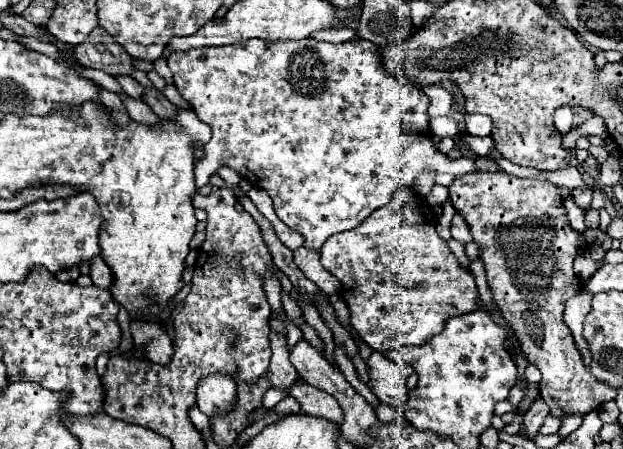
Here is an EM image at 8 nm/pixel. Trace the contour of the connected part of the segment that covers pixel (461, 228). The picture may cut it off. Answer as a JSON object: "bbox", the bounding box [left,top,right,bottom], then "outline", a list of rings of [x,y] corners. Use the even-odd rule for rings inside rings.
{"bbox":[450,213,472,243],"outline":[[[456,213],[456,215],[454,215],[454,219],[452,219],[452,227],[450,227],[450,233],[452,233],[452,237],[454,237],[454,239],[458,239],[458,241],[462,241],[462,243],[472,241],[470,225],[466,223],[466,219],[464,219],[460,213]]]}

